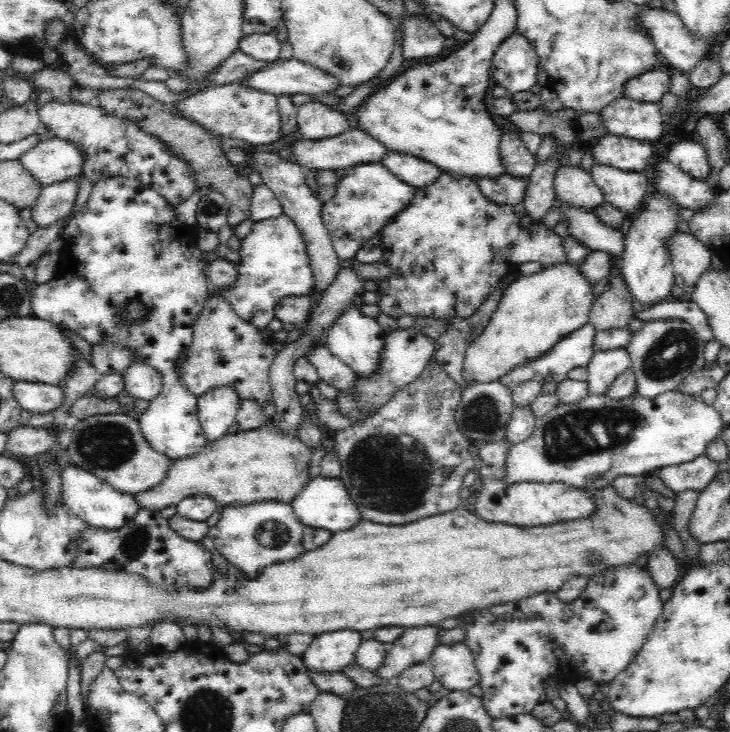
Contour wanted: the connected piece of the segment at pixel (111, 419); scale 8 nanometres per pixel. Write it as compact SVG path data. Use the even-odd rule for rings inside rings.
M96 414L74 421L70 431L72 438L65 449L70 462L119 492L144 493L154 489L168 474L171 459L154 451L143 438L137 420L126 414Z

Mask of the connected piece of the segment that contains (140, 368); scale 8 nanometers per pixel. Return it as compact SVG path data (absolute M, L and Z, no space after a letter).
M134 361L121 374L126 392L137 400L151 401L162 390L163 376L143 362Z

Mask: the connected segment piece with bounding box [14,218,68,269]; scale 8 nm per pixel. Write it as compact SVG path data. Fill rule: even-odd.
M60 219L46 228L42 227L29 233L26 246L14 257L14 263L20 268L34 264L46 252L51 242L57 239L60 228L66 226L68 219Z

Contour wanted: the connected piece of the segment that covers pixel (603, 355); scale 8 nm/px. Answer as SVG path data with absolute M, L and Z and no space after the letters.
M625 347L596 351L587 364L588 395L606 395L616 378L630 366L631 360Z

